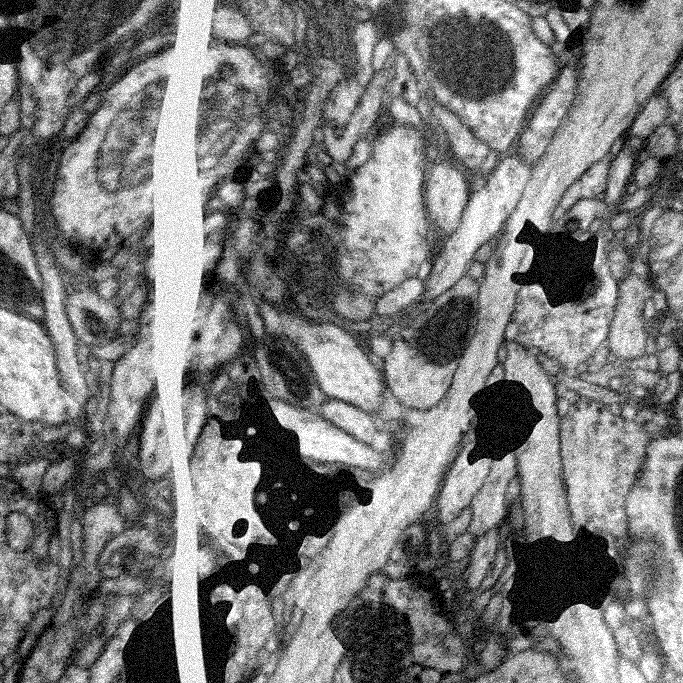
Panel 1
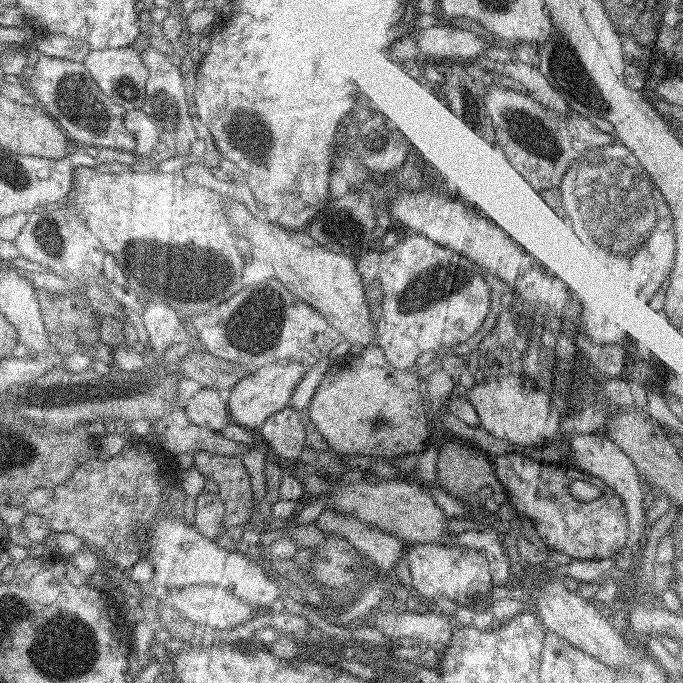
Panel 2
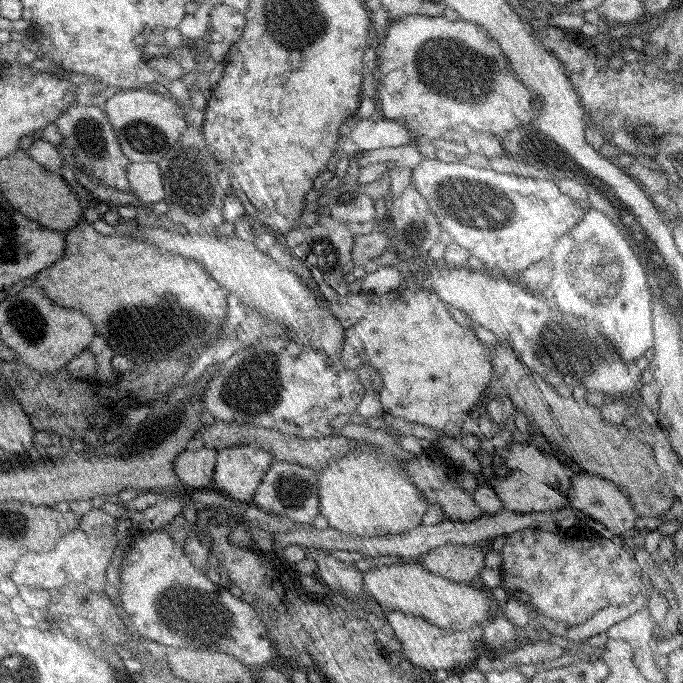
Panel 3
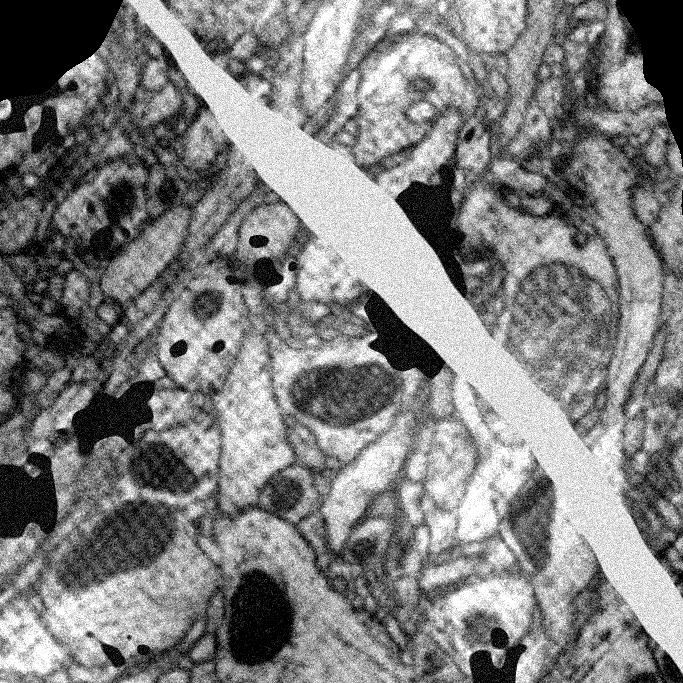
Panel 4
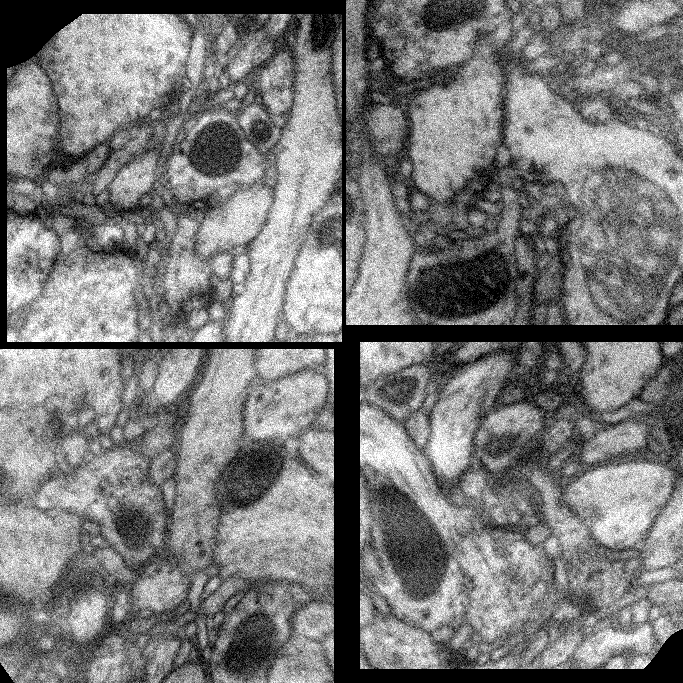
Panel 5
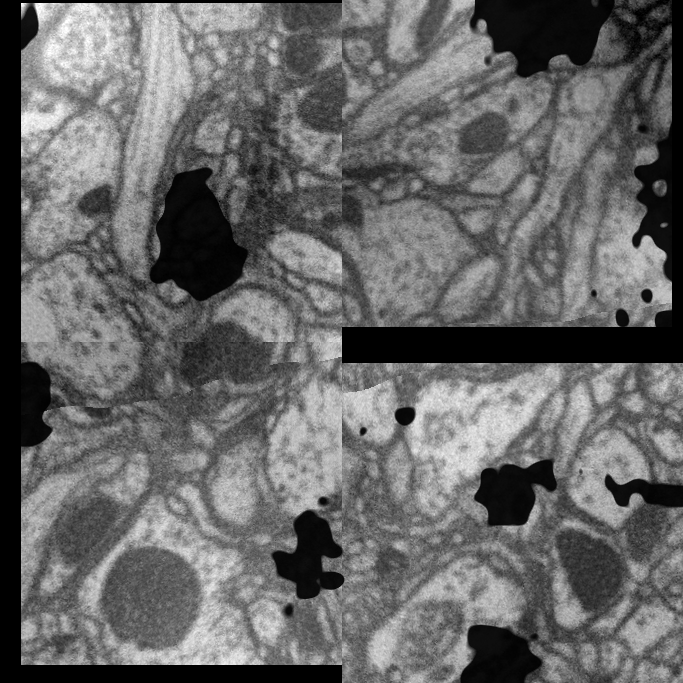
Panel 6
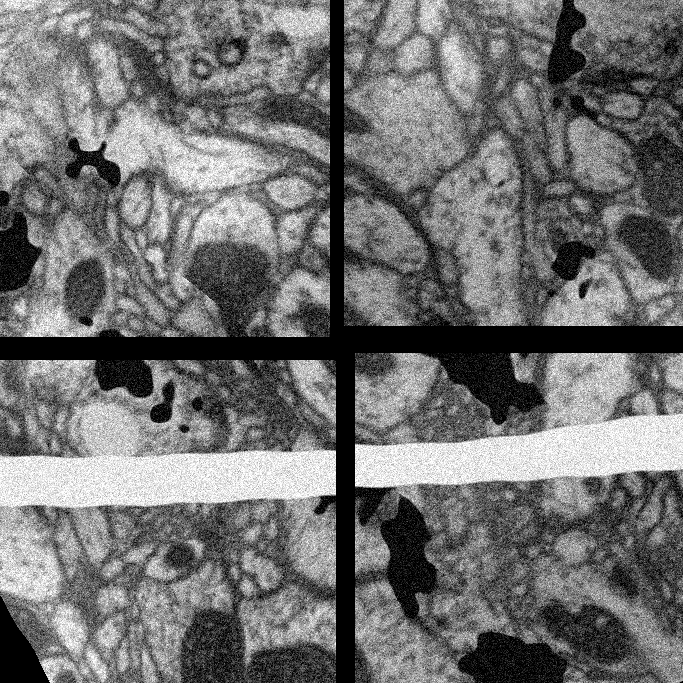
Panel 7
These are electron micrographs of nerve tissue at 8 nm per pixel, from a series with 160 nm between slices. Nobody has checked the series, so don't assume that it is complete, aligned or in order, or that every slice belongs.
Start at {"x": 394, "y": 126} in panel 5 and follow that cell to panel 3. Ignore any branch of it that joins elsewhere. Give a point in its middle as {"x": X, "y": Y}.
{"x": 464, "y": 563}

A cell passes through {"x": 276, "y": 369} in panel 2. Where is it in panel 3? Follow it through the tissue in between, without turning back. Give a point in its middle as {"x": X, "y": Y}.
{"x": 240, "y": 472}

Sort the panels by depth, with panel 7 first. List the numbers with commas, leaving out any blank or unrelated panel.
7, 6, 1, 5, 4, 2, 3

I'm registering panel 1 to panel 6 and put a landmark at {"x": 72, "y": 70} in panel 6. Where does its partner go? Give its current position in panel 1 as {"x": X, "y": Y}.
{"x": 655, "y": 536}

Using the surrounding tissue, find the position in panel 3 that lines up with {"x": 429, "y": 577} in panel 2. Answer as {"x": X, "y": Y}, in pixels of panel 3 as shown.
{"x": 422, "y": 646}

